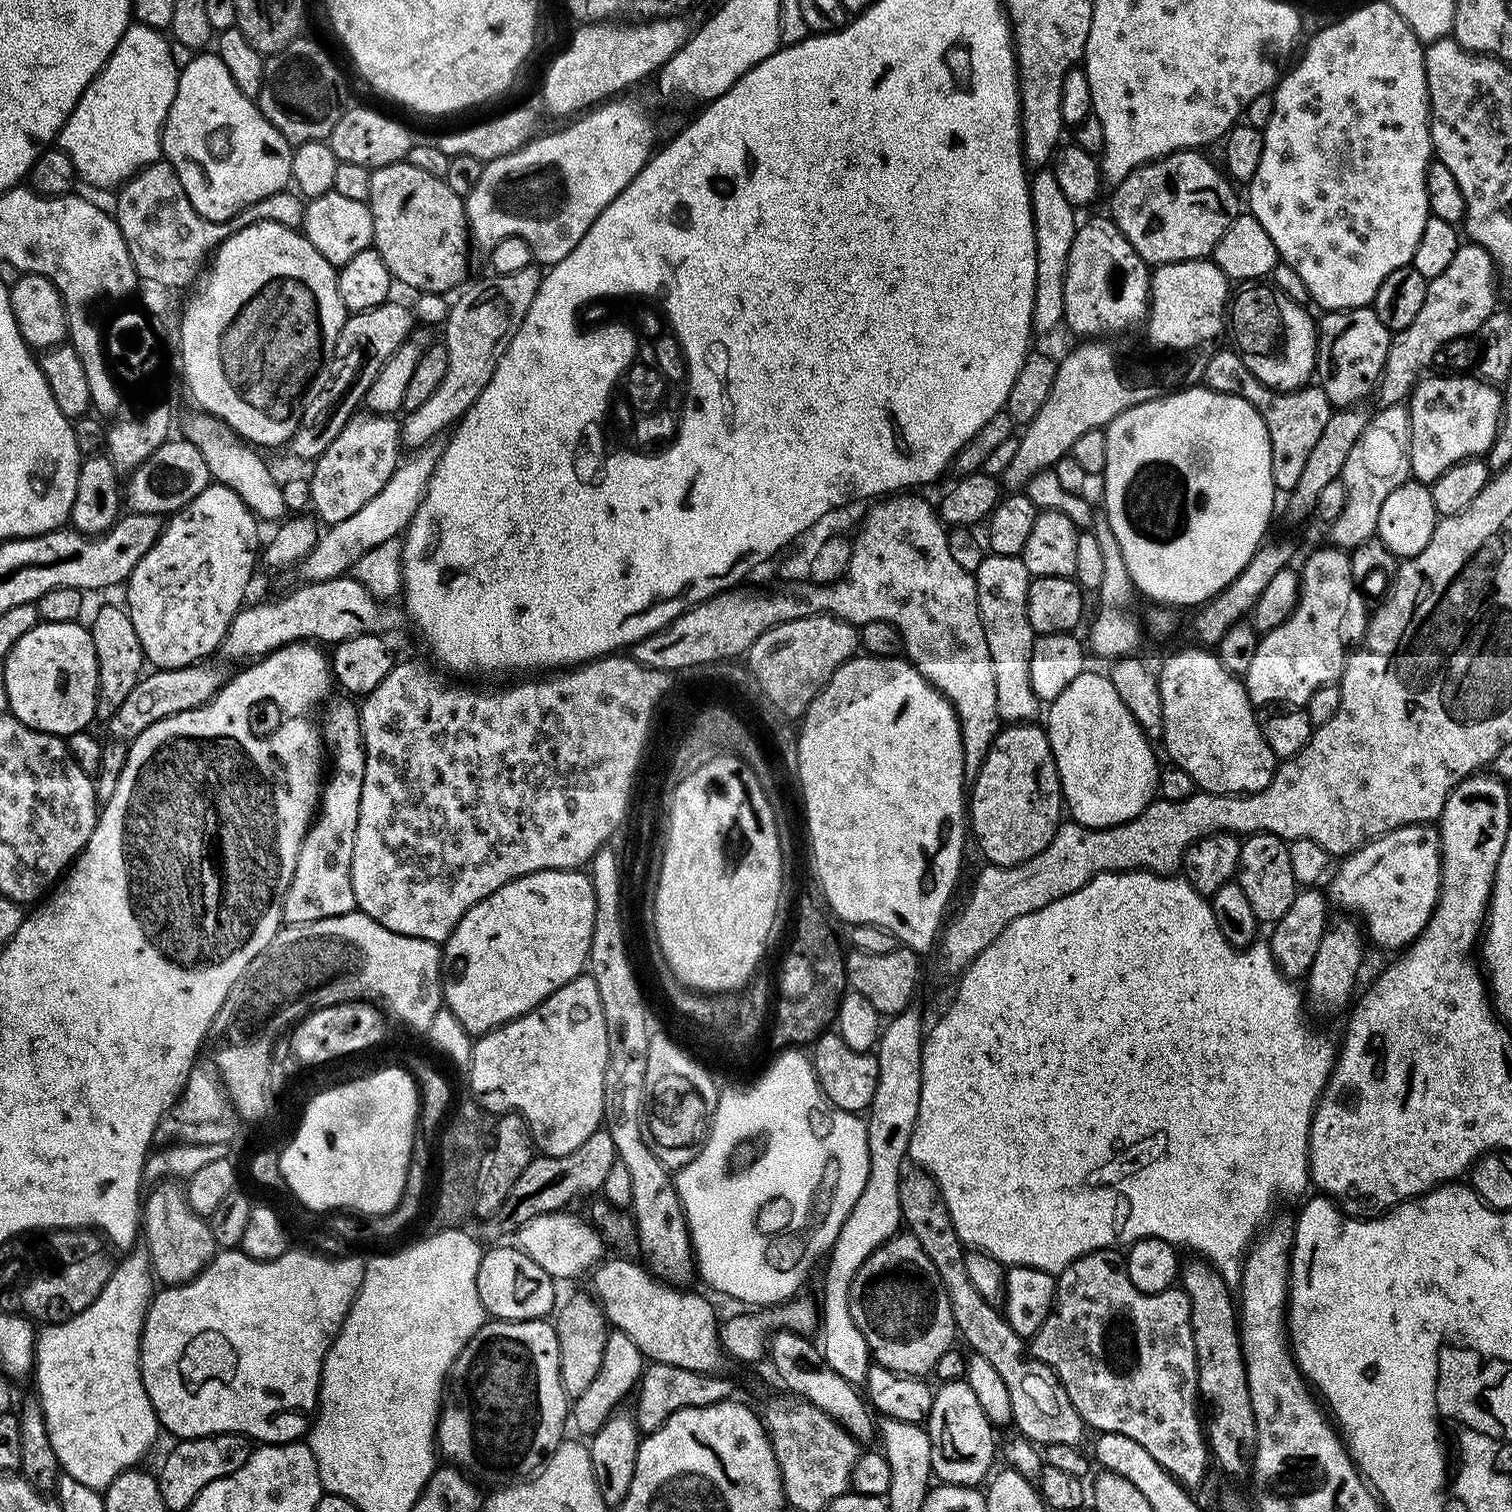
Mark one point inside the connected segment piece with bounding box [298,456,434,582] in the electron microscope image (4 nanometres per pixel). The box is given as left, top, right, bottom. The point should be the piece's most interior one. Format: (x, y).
(388, 514)

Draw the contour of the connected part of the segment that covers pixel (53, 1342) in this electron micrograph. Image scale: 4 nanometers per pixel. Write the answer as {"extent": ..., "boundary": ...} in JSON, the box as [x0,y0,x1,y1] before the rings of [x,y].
{"extent":[34,1247,158,1490],"boundary":[[[147,1247],[136,1248],[120,1265],[116,1264],[111,1278],[98,1298],[80,1313],[74,1313],[60,1323],[53,1323],[36,1341],[34,1377],[40,1409],[44,1411],[44,1425],[57,1465],[82,1486],[103,1490],[114,1477],[131,1469],[140,1451],[158,1432],[156,1411],[152,1408],[142,1382],[140,1369],[140,1339],[144,1333],[144,1319],[154,1295],[154,1276]]]}

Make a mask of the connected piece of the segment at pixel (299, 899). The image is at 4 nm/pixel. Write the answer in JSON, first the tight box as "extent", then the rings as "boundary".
{"extent":[282,712,364,925],"boundary":[[[332,712],[328,716],[328,725],[322,728],[323,739],[336,744],[332,748],[332,773],[329,776],[327,773],[323,781],[318,811],[300,844],[296,869],[284,895],[282,920],[285,925],[314,922],[357,911],[352,859],[364,781],[364,749],[357,744],[360,740],[357,721],[347,720],[346,713]]]}

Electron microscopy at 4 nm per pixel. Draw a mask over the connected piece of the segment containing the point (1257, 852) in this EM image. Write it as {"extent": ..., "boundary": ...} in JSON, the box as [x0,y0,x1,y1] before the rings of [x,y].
{"extent":[1238,832,1298,926],"boundary":[[[1257,832],[1255,836],[1247,837],[1240,845],[1238,882],[1261,925],[1272,926],[1282,919],[1298,891],[1285,840],[1269,832]]]}

